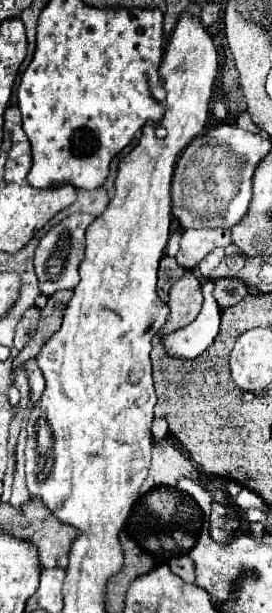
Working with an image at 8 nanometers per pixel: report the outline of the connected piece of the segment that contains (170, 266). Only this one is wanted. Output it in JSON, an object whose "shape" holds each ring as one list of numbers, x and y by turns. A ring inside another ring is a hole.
{"shape":[[165,256,165,258,161,260,161,266,159,266,159,296,161,296,163,300,167,298,169,288,171,288,183,274,185,274,185,268,181,268,175,258]]}

